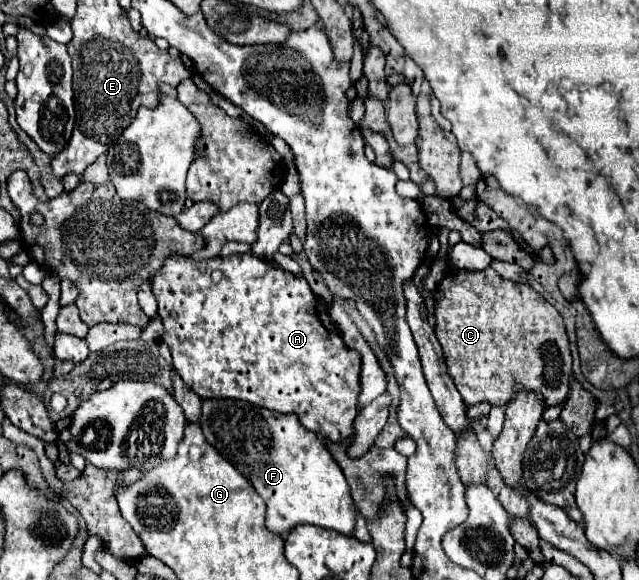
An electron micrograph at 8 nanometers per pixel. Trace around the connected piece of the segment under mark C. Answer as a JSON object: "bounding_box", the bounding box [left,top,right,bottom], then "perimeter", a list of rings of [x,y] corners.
{"bounding_box":[434,267,572,407],"perimeter":[[[492,267],[484,271],[452,271],[436,287],[434,315],[436,337],[444,351],[448,373],[460,391],[464,405],[490,403],[492,407],[506,407],[520,391],[536,391],[544,395],[544,405],[560,405],[568,397],[572,357],[568,337],[560,313],[530,285],[502,279]]]}

